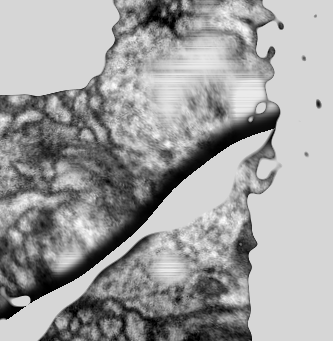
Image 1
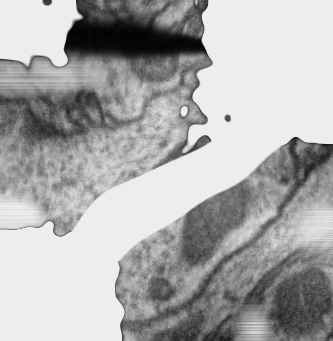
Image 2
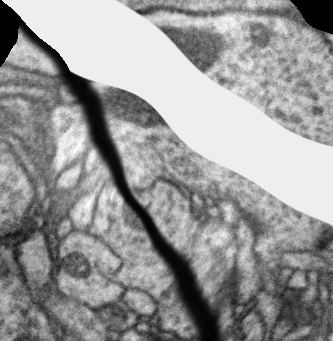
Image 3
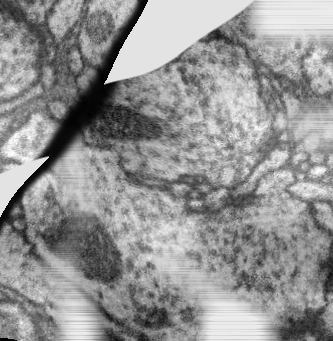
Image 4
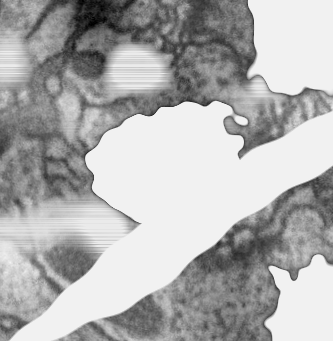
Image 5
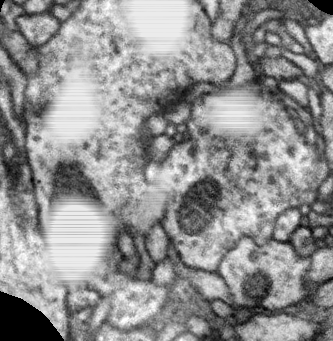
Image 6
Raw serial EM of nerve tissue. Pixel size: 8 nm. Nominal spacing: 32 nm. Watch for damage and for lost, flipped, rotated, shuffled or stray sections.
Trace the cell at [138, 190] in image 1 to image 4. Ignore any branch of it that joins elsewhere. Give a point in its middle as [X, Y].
[216, 198]

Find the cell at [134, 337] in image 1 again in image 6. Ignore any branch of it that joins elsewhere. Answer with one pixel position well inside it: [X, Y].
[35, 30]

